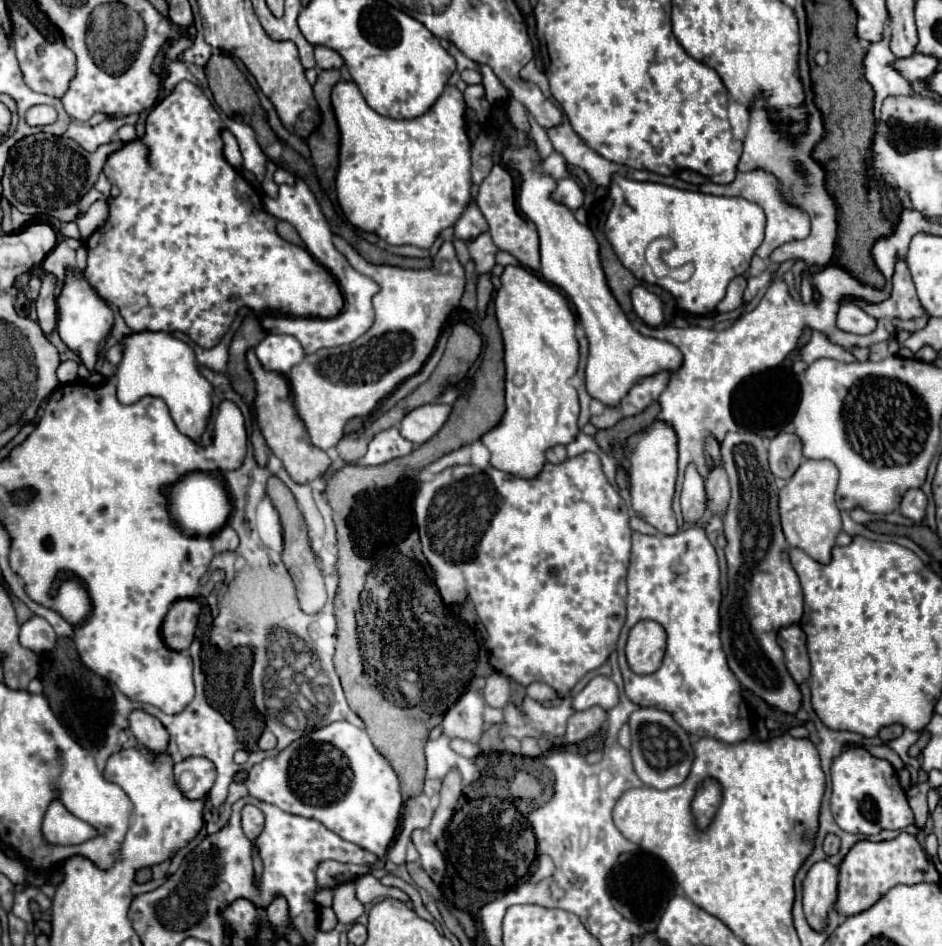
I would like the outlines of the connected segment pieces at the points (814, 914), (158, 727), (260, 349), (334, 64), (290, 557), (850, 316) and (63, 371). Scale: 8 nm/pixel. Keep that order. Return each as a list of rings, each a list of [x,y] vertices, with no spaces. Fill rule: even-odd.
[[[827,860],[815,862],[815,864],[811,866],[811,870],[807,872],[805,880],[803,880],[803,910],[805,910],[805,916],[807,916],[809,924],[811,924],[815,930],[823,930],[823,926],[825,926],[825,916],[827,916],[827,912],[833,908],[835,898],[837,898],[837,866],[833,866],[833,864],[827,862]]]
[[[133,710],[129,714],[129,728],[141,746],[155,752],[167,750],[169,734],[165,732],[165,726],[145,710]]]
[[[267,334],[267,338],[255,348],[255,354],[265,370],[273,370],[285,376],[305,358],[299,340],[287,334]]]
[[[315,46],[315,60],[317,60],[319,70],[329,70],[329,68],[341,68],[343,66],[343,58],[327,46]]]
[[[277,476],[269,478],[269,482],[267,482],[267,496],[271,498],[273,506],[277,508],[279,516],[281,516],[281,524],[283,524],[283,562],[285,562],[285,566],[287,566],[287,570],[289,570],[293,582],[295,582],[301,610],[307,612],[307,614],[315,614],[315,612],[319,612],[323,608],[323,604],[327,600],[327,590],[325,590],[323,574],[321,574],[321,570],[317,566],[315,554],[313,554],[311,544],[309,544],[307,524],[303,520],[303,514],[299,512],[297,500],[291,494],[291,490]]]
[[[843,304],[837,314],[837,328],[851,334],[871,334],[877,326],[877,320],[865,314],[855,304]]]
[[[61,362],[61,366],[57,368],[57,378],[61,384],[67,384],[67,382],[75,382],[77,380],[77,362]]]

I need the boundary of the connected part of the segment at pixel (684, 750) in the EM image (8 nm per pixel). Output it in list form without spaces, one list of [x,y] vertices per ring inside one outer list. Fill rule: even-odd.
[[[655,706],[637,708],[629,716],[629,728],[631,728],[633,768],[639,780],[645,786],[651,786],[657,790],[667,790],[683,784],[695,762],[695,750],[693,750],[689,732],[675,722],[673,714]]]

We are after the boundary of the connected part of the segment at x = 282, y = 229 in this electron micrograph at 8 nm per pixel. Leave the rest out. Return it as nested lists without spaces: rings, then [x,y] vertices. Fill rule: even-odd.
[[[277,222],[277,234],[279,234],[279,236],[283,236],[283,238],[285,238],[287,242],[291,242],[291,244],[303,246],[303,242],[301,242],[301,238],[299,238],[297,230],[295,230],[289,222]]]

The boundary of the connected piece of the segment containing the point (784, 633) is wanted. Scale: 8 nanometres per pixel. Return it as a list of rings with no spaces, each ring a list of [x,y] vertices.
[[[799,624],[783,628],[777,636],[781,650],[785,652],[785,664],[791,678],[797,684],[809,680],[809,656],[805,652],[805,634],[801,632]]]

